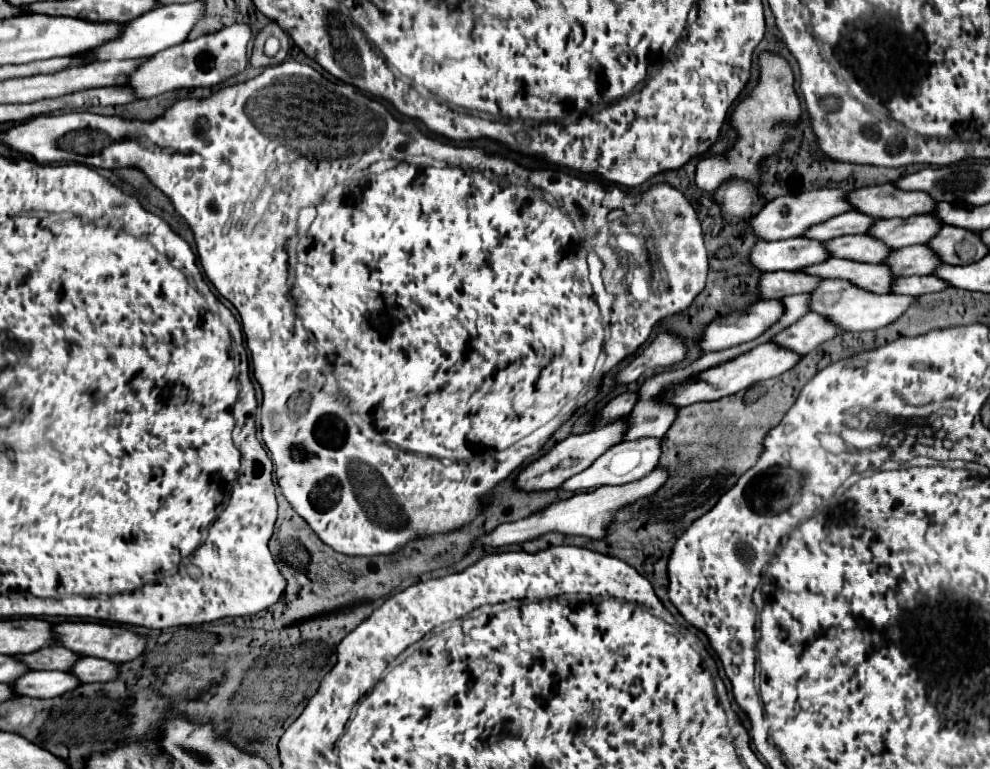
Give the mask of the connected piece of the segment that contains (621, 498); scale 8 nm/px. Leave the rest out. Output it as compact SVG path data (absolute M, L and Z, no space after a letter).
M657 468L653 470L651 474L647 474L645 478L641 480L635 480L635 482L629 482L629 484L623 484L623 486L601 486L593 492L583 492L583 494L575 494L573 498L569 500L561 500L561 502L555 502L551 504L549 508L545 508L543 512L539 514L533 514L531 518L525 518L525 520L517 520L513 524L501 524L497 526L495 530L491 530L489 534L483 534L483 538L477 538L477 546L505 546L505 544L521 544L525 540L533 540L541 534L547 534L547 532L561 532L561 534L571 534L571 536L587 536L587 538L605 538L605 530L607 530L607 524L613 520L613 514L643 498L643 496L651 496L653 492L657 492L657 488L661 484L665 484L667 480L667 472Z

